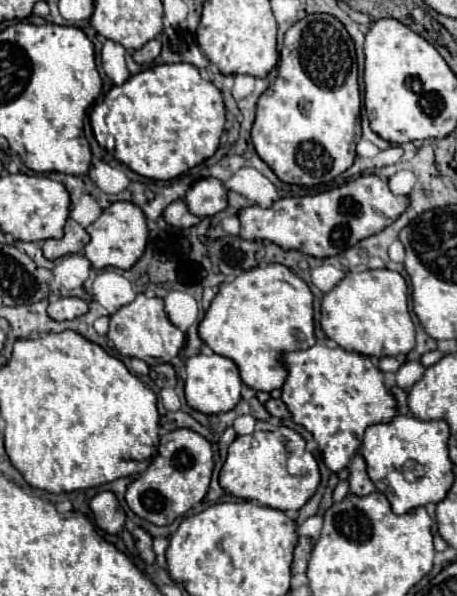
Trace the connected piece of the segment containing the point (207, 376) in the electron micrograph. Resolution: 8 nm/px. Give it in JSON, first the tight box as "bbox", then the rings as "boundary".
{"bbox":[186,353,242,413],"boundary":[[[198,353],[194,357],[190,357],[186,361],[186,401],[192,409],[200,411],[200,413],[226,413],[230,409],[234,409],[238,405],[238,401],[242,399],[240,389],[242,389],[242,379],[240,379],[240,371],[236,367],[236,363],[228,357],[222,355],[204,355]]]}

